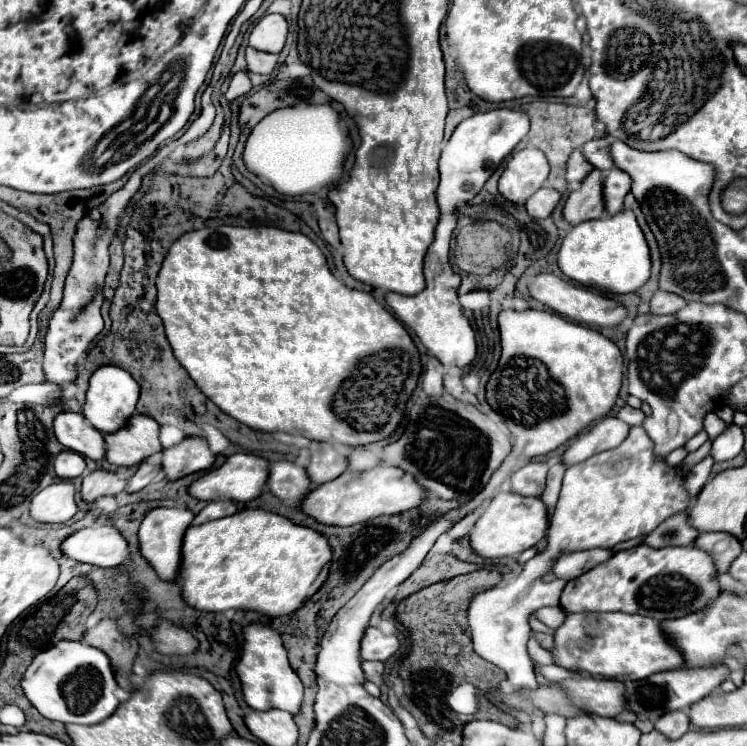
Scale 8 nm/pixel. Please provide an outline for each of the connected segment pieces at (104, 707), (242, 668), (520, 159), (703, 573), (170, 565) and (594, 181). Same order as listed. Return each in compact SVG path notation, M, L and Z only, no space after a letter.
M59 641L37 653L21 679L21 687L31 705L51 721L93 725L105 721L119 707L119 685L109 657L85 641Z
M249 625L243 633L245 645L241 659L237 661L237 673L243 685L243 697L247 705L253 709L283 709L291 715L299 715L303 703L303 683L289 667L287 651L277 631L265 625Z
M535 147L515 151L499 179L499 193L513 201L525 203L549 177L549 159Z
M637 545L633 549L619 551L613 559L569 581L561 593L561 607L567 613L621 611L665 621L705 609L705 605L717 599L719 593L717 569L713 559L709 559L709 553L703 549L697 549L695 545L661 549Z
M159 507L145 515L141 527L139 527L139 547L141 555L153 565L153 569L159 573L159 577L165 577L165 581L177 581L179 579L179 567L181 567L181 547L183 547L183 535L187 527L193 521L193 513L185 507Z
M593 169L585 177L581 187L569 193L563 215L571 225L577 225L589 219L609 217L605 209L605 201L603 201L603 177L605 173L601 169Z

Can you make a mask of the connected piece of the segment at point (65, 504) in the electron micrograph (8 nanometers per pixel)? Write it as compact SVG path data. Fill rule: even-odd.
M69 481L45 487L31 499L31 517L37 523L65 523L77 513L75 489Z

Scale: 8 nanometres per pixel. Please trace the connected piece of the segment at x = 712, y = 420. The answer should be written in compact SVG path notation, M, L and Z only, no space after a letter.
M707 413L707 415L705 415L705 431L707 431L707 435L709 435L711 441L713 441L719 433L723 433L725 429L727 429L727 423L721 421L715 413Z

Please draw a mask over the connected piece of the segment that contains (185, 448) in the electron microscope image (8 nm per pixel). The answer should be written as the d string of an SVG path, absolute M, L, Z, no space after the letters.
M185 437L181 443L163 449L161 469L167 481L177 481L189 473L209 469L215 461L215 455L209 451L205 439Z

